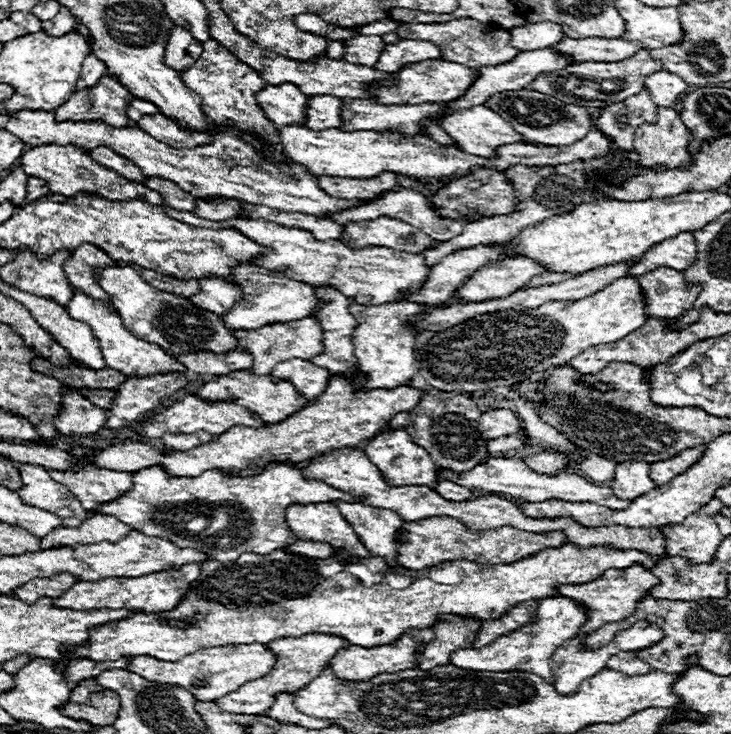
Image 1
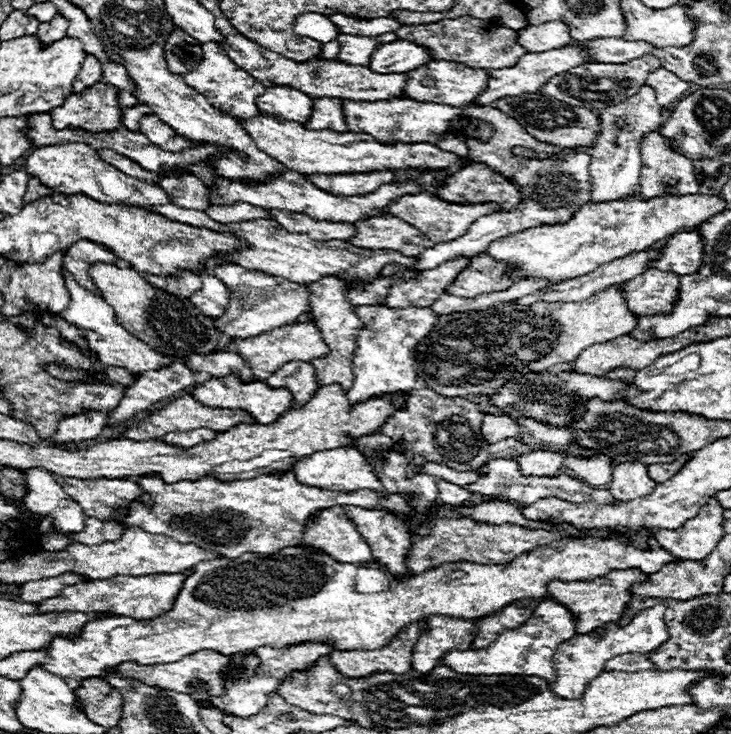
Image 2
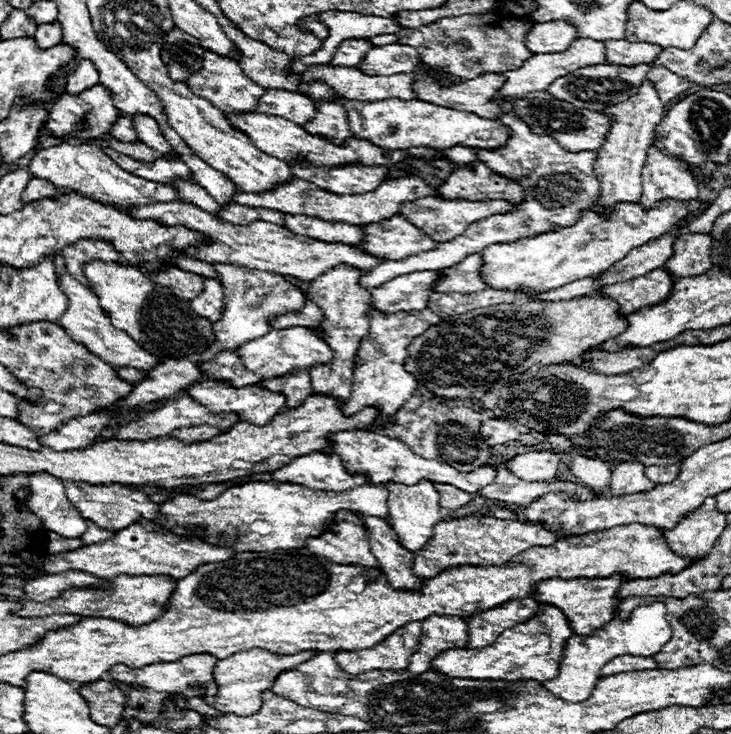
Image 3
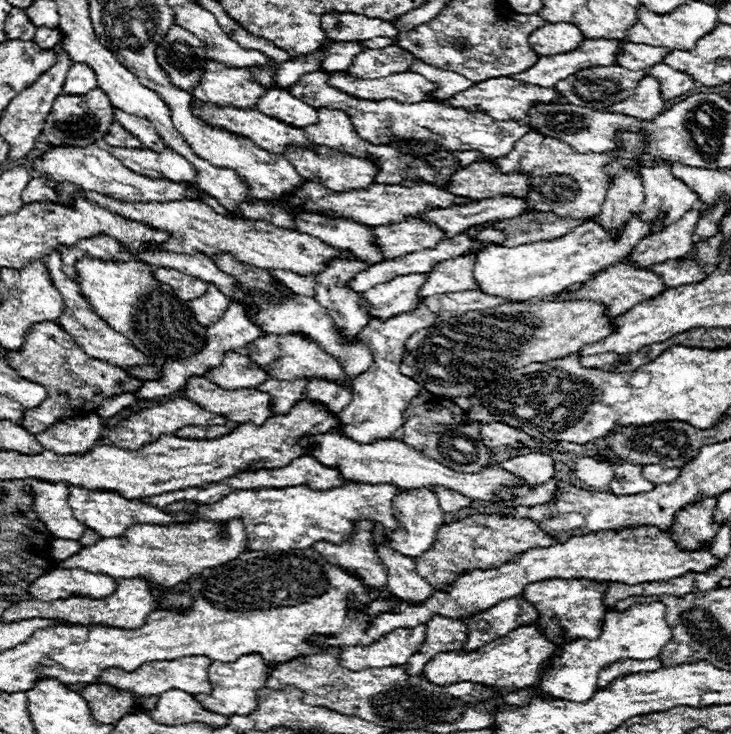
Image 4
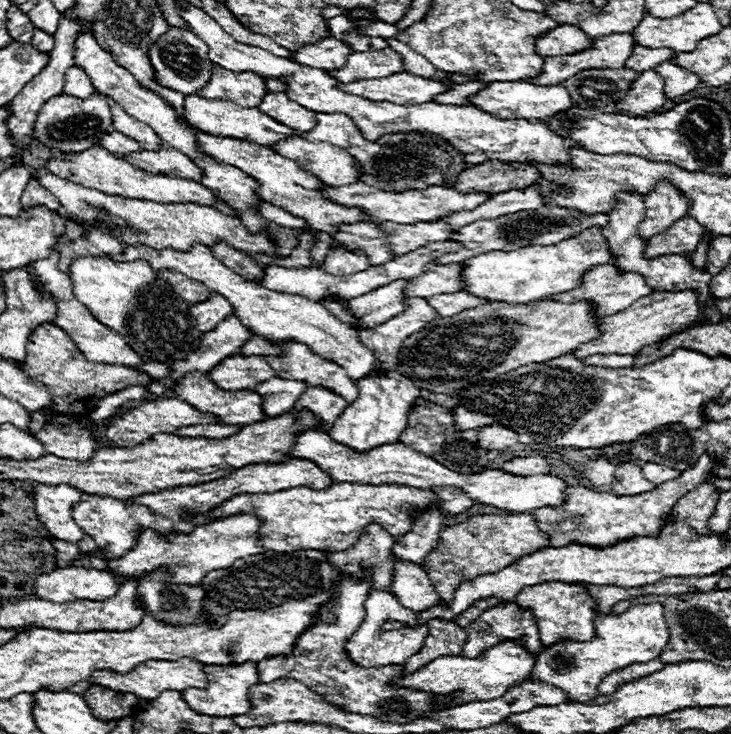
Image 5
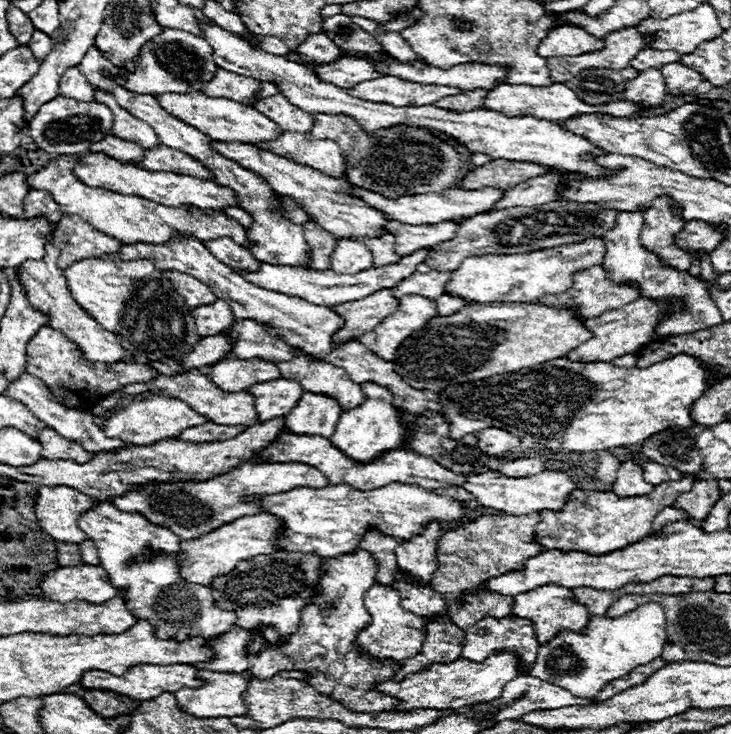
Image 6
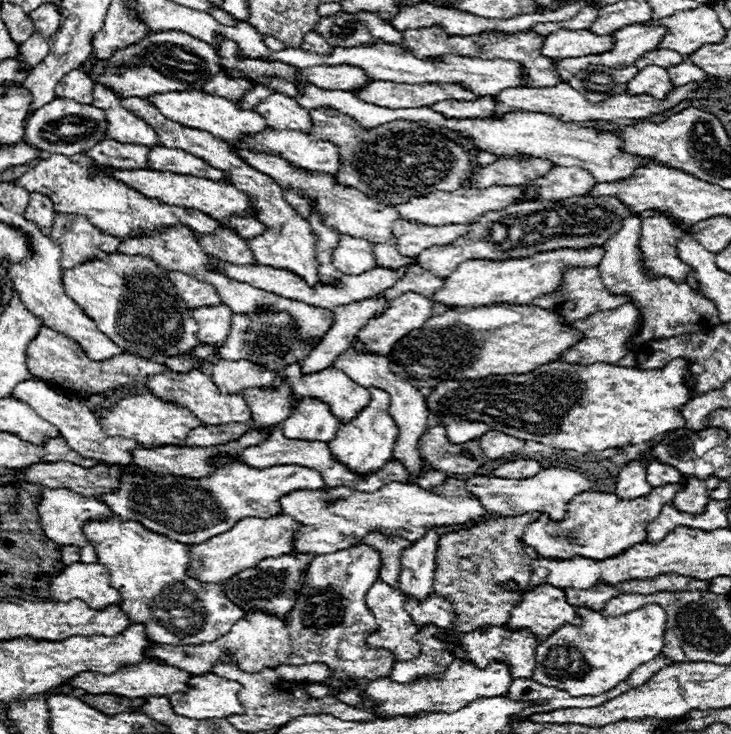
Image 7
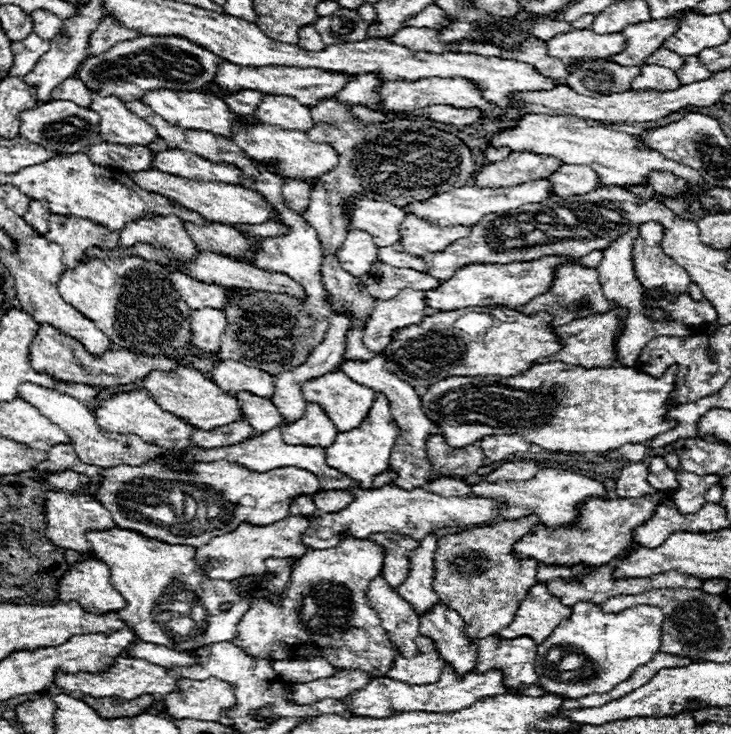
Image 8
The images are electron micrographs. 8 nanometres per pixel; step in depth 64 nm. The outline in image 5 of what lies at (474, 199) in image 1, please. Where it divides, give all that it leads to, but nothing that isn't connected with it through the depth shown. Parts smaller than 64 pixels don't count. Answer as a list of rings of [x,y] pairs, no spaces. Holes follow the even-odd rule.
[[[488,160],[474,168],[458,174],[454,188],[460,192],[506,192],[510,188],[526,188],[530,182],[538,180],[540,172],[530,164]]]

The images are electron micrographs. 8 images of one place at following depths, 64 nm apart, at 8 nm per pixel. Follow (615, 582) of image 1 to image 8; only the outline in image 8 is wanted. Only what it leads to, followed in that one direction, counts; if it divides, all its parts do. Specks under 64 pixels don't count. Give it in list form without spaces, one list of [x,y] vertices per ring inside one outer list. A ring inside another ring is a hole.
[[[534,584],[520,602],[514,622],[498,630],[496,636],[502,640],[528,636],[540,644],[554,632],[554,628],[562,620],[568,620],[570,614],[572,608],[562,606],[558,598],[550,596],[544,584]]]

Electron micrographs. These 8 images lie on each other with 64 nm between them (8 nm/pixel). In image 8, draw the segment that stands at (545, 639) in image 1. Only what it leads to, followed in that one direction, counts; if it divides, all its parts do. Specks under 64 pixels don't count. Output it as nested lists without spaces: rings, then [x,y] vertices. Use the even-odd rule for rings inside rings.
[[[446,666],[440,674],[440,680],[430,686],[410,686],[406,682],[394,682],[392,678],[376,678],[366,688],[350,692],[342,702],[346,710],[356,716],[370,716],[370,718],[388,718],[398,712],[456,712],[468,708],[480,698],[500,696],[506,688],[502,684],[502,672],[490,670],[486,674],[470,672],[464,678],[456,678],[452,668]]]

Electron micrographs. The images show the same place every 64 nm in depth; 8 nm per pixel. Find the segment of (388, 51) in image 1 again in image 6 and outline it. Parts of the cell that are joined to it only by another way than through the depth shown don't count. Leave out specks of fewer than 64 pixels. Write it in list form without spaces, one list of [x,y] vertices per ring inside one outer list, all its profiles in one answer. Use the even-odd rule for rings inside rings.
[[[342,58],[334,64],[314,66],[314,72],[322,82],[334,84],[338,88],[352,88],[360,82],[378,78],[378,72],[374,70],[372,62],[358,58]]]

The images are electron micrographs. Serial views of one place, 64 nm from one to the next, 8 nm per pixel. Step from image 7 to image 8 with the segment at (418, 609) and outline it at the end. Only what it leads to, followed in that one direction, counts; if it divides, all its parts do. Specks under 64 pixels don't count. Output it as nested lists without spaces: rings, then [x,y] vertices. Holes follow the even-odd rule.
[[[438,604],[434,610],[420,616],[420,626],[422,634],[434,640],[440,658],[450,664],[456,674],[474,670],[478,648],[466,636],[464,622],[454,610]]]

